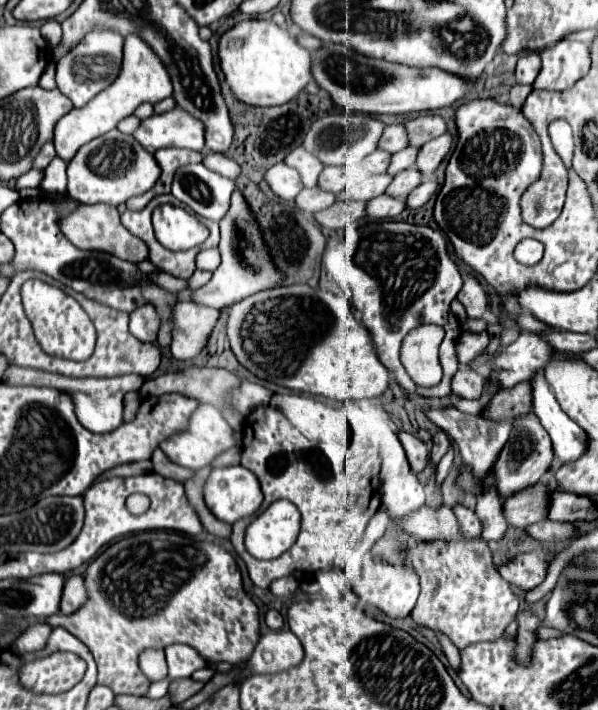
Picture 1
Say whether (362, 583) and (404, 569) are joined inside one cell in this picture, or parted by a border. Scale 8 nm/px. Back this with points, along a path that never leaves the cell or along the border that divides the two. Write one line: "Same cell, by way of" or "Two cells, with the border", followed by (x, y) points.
Same cell, by way of (383, 581)

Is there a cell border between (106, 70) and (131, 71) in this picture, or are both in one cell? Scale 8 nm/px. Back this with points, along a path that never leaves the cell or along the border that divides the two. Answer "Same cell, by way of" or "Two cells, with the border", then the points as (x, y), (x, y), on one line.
Two cells, with the border (73, 107), (82, 108), (96, 94), (99, 94), (102, 90), (108, 88), (112, 82), (116, 81), (122, 65), (124, 37)

